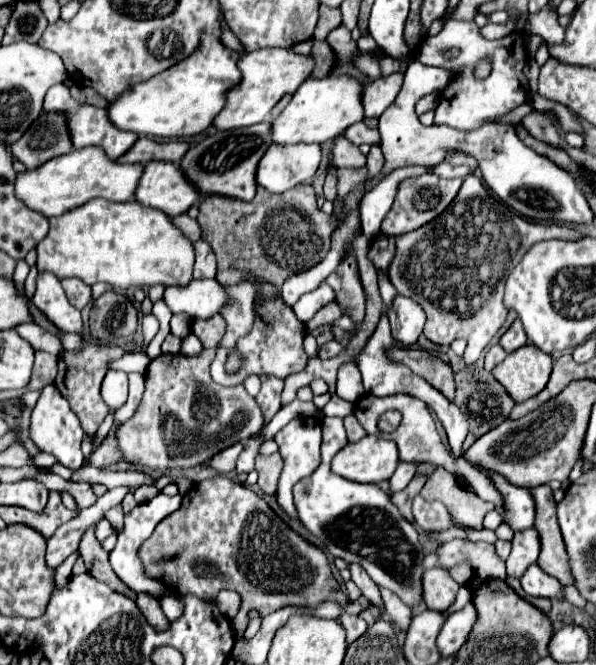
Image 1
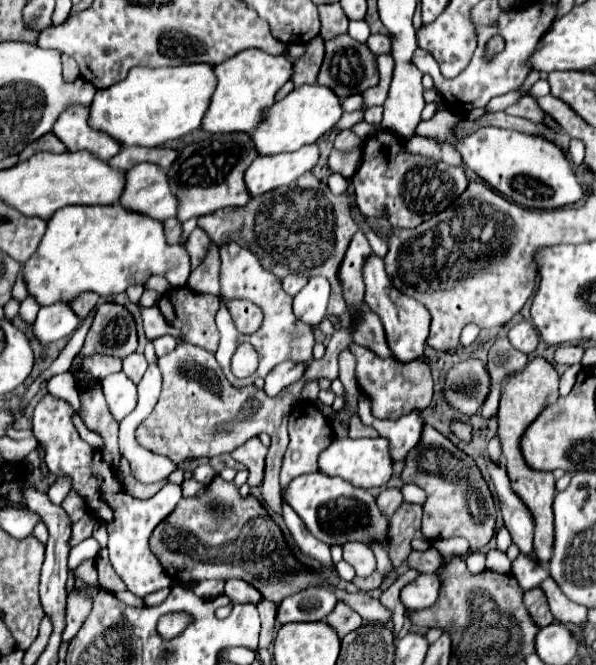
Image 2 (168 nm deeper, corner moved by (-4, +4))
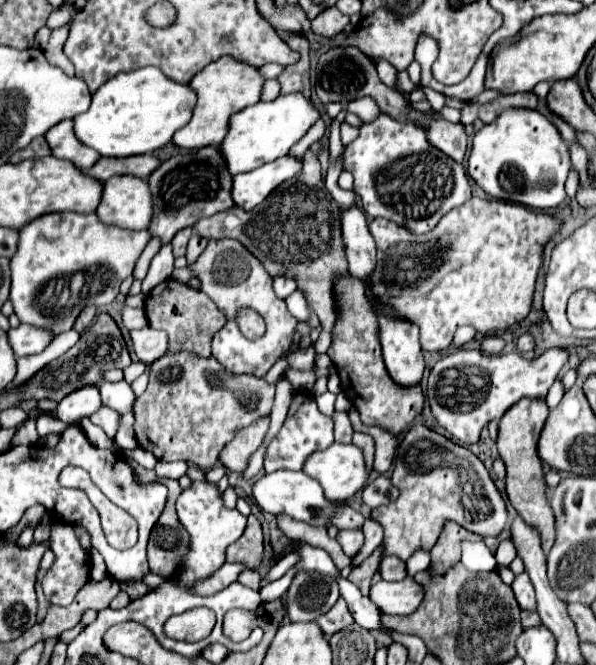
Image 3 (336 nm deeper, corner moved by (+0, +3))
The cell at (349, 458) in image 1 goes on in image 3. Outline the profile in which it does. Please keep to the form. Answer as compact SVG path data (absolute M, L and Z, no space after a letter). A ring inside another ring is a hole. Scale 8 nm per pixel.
M334 443L322 451L312 453L310 459L306 459L306 463L304 463L304 473L314 477L322 485L324 495L332 501L350 499L354 493L362 491L370 481L370 471L366 469L366 463L364 463L364 453L360 447L356 447L352 443L350 445Z

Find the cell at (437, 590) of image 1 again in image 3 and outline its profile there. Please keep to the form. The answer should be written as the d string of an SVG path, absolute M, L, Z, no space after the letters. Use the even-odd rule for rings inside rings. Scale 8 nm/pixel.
M406 577L402 581L378 581L370 589L370 599L378 605L382 613L392 615L410 615L424 599L424 587L414 581L414 577Z

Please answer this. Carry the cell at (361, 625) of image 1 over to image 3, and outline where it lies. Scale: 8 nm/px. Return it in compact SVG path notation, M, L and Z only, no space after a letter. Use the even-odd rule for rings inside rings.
M340 599L340 601L334 605L334 609L330 609L326 615L318 617L316 623L320 625L320 629L324 631L326 637L332 637L334 633L338 633L338 631L342 631L344 627L352 625L354 619L352 619L352 613L350 613L348 607L346 607L346 601Z

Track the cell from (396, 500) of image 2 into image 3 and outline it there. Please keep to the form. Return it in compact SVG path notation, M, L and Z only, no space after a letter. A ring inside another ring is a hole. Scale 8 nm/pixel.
M368 517L366 519L366 523L364 523L364 527L362 527L362 531L364 531L364 537L366 537L366 541L364 541L364 547L360 549L362 553L356 557L356 559L352 559L352 563L354 563L354 567L358 565L358 563L362 563L380 543L382 543L382 537L384 537L384 529L382 529L382 525L378 525L376 521L372 521L372 517Z

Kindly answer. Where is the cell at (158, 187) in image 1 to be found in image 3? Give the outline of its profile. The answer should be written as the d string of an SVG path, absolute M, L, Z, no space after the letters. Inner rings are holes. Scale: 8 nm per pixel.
M110 177L104 183L104 195L96 213L108 225L148 229L154 215L148 181L138 177Z

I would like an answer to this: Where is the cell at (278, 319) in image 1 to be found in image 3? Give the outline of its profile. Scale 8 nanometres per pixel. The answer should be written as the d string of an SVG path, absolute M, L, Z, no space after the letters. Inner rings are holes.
M234 239L208 241L208 247L192 267L174 269L172 273L176 281L190 279L192 275L202 281L200 291L204 291L216 303L216 307L226 315L226 325L212 339L212 357L216 357L230 373L234 375L252 373L254 377L264 377L278 359L290 353L298 321L290 315L290 311L286 309L286 303L280 297L276 297L272 289L272 277L264 271L262 263L254 255L250 255L238 241ZM240 307L256 309L264 317L266 333L260 339L248 341L238 331L234 323L234 315L236 315L236 309Z

